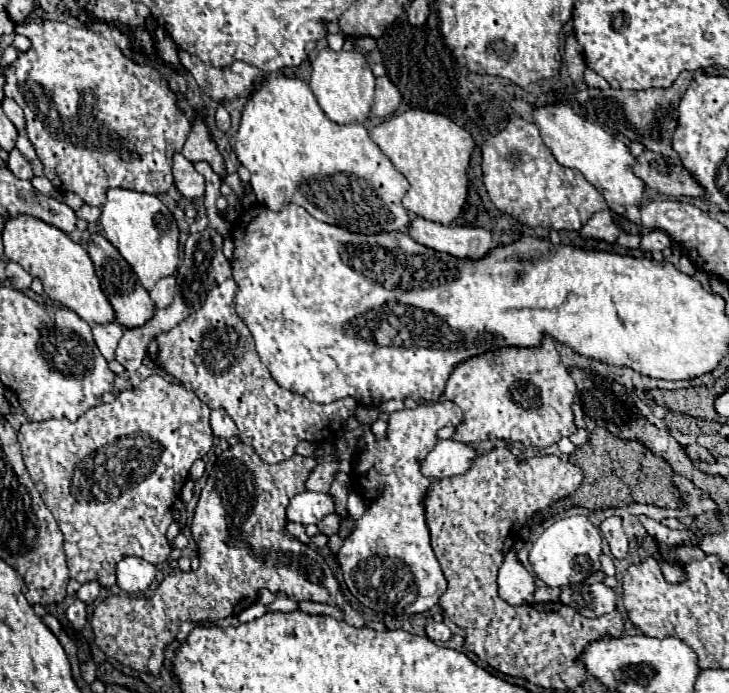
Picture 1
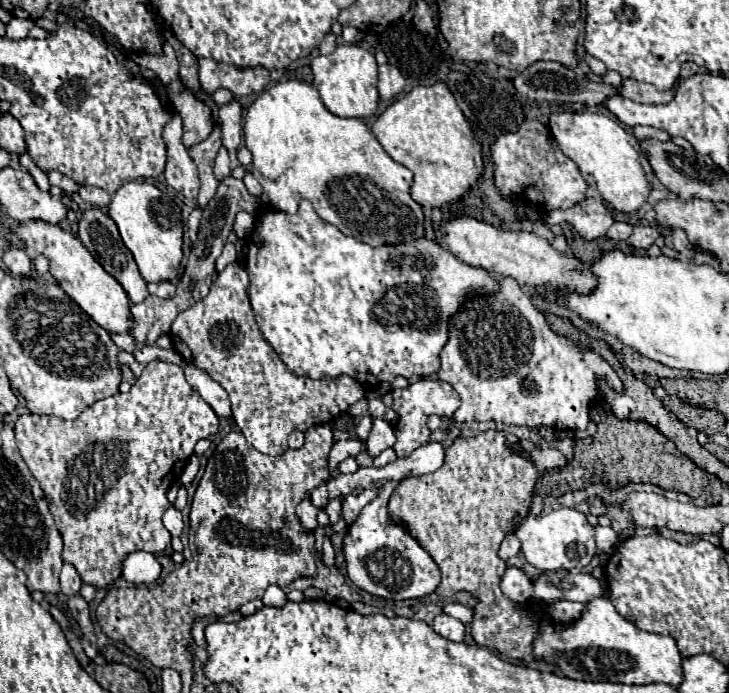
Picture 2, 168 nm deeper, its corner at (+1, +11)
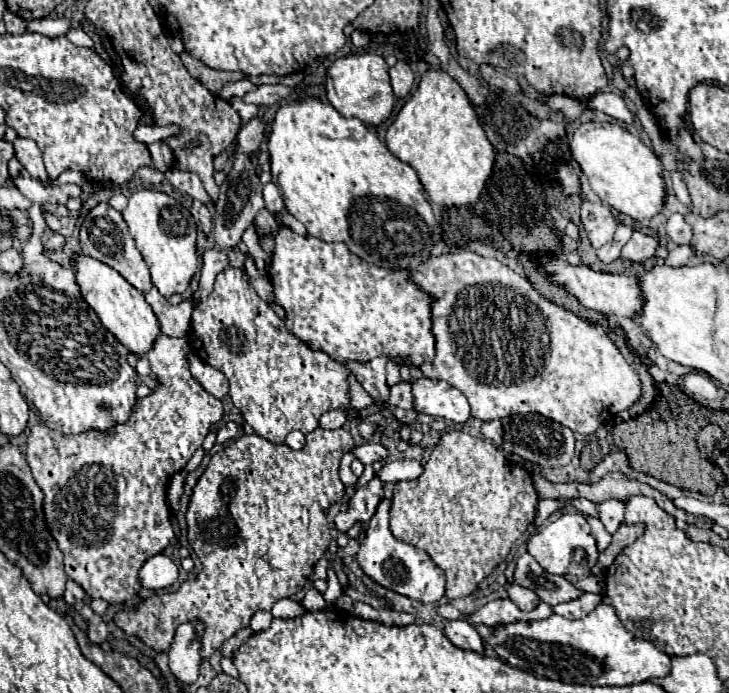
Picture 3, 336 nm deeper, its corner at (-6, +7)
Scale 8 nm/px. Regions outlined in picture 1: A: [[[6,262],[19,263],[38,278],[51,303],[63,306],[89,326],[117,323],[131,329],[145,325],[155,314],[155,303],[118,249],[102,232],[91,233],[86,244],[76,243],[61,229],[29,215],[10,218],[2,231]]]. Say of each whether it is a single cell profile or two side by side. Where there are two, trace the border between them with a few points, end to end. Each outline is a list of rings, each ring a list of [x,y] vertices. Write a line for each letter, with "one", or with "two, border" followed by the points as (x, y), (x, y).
A: two, border (85, 244), (85, 249), (92, 262), (100, 289), (114, 310), (114, 322)

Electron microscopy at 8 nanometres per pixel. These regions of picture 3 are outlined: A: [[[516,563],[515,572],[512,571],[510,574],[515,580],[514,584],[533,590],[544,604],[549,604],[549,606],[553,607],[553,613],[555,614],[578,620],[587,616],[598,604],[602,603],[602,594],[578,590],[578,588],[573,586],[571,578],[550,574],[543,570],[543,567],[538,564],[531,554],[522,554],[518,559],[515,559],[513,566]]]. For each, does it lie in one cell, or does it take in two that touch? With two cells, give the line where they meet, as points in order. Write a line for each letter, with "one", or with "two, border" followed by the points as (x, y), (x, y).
A: two, border (584, 592), (569, 601), (557, 603), (553, 607)

